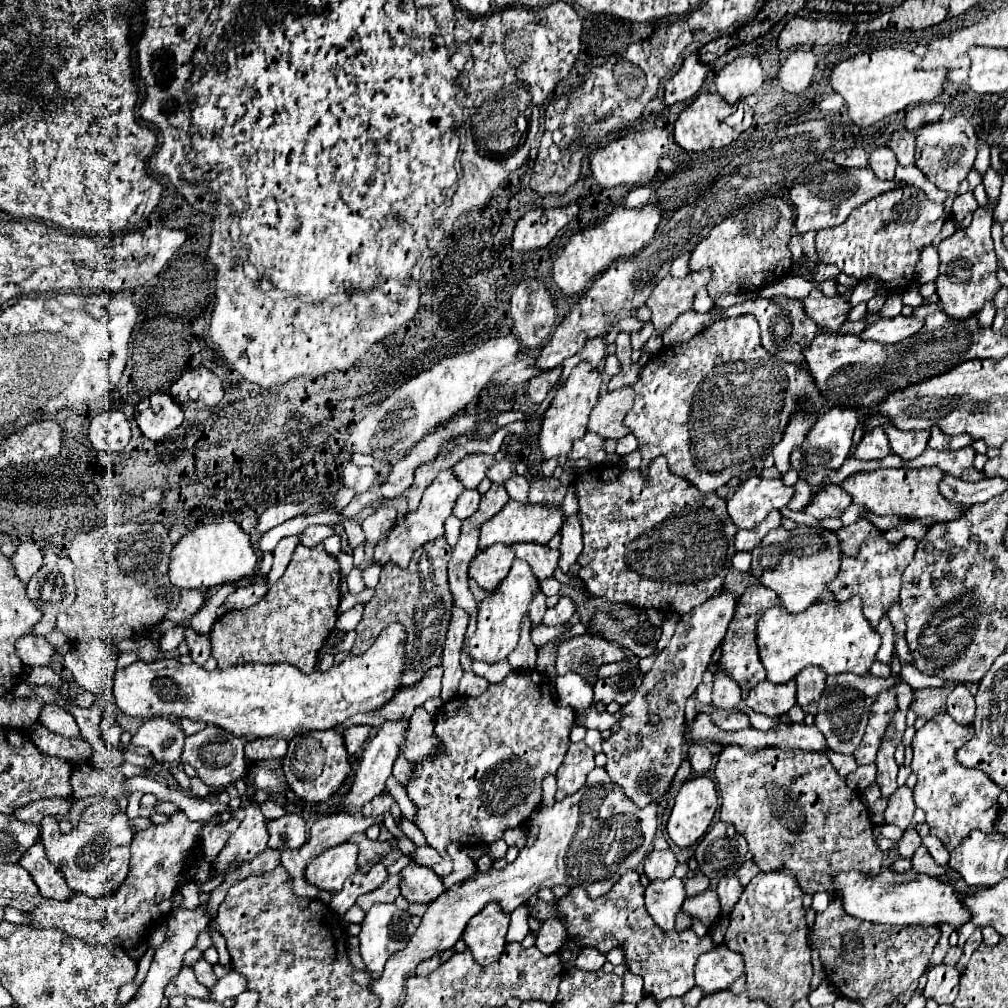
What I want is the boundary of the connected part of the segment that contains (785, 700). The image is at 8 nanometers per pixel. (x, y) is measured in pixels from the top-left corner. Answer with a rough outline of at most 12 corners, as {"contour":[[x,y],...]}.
{"contour":[[763,681],[747,693],[753,711],[777,717],[795,705],[795,681]]}

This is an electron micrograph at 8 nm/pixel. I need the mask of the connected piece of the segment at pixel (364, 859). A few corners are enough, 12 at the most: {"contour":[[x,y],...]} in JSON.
{"contour":[[365,833],[351,835],[359,845],[359,867],[373,863],[391,851],[389,843],[371,841]]}

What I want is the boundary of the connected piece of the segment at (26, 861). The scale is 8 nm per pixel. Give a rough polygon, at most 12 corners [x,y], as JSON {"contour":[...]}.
{"contour":[[35,843],[19,861],[47,899],[75,893],[61,871]]}

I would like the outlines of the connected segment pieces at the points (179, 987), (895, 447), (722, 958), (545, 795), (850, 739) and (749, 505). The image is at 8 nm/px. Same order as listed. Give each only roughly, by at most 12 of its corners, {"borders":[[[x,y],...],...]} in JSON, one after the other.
{"borders":[[[183,965],[165,987],[165,997],[183,995],[209,1001],[209,989]],[[887,425],[891,453],[915,459],[927,449],[929,431]],[[713,947],[695,965],[703,993],[727,989],[743,973],[743,959]],[[556,776],[542,782],[542,805],[553,806],[557,791]],[[831,675],[815,725],[829,749],[851,755],[885,683]],[[749,477],[727,513],[739,529],[785,507],[793,487],[781,479]]]}

